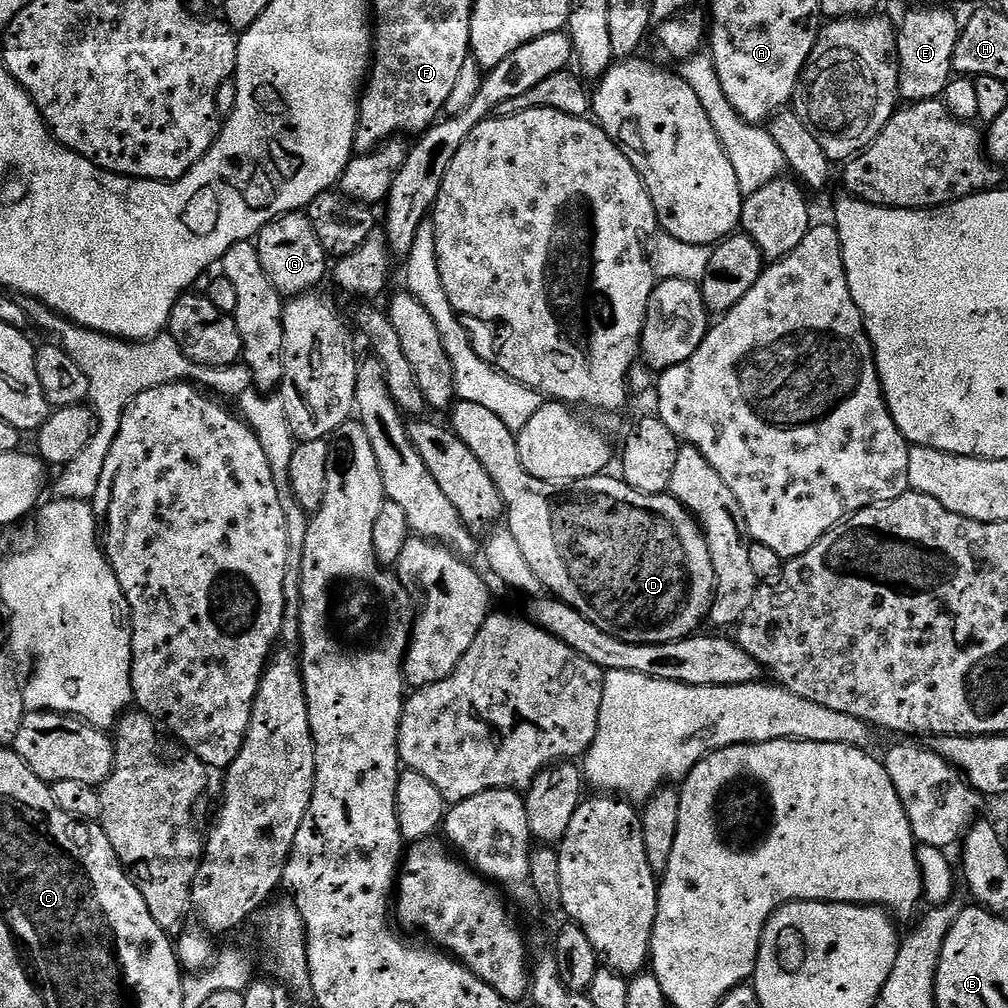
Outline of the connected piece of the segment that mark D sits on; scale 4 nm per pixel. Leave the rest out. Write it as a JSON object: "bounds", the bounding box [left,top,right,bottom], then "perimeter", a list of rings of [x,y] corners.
{"bounds":[450,399,716,644],"perimeter":[[[457,399],[452,404],[450,414],[452,414],[451,431],[456,433],[456,437],[469,447],[470,453],[474,454],[478,462],[485,467],[486,472],[493,479],[494,486],[497,487],[498,494],[501,495],[503,511],[506,513],[506,521],[508,520],[506,531],[514,534],[514,542],[518,542],[522,555],[526,557],[526,562],[530,562],[530,570],[534,570],[534,574],[545,589],[549,588],[552,591],[549,593],[553,597],[563,600],[565,604],[570,605],[574,610],[578,610],[578,614],[582,614],[590,622],[594,622],[594,626],[598,626],[598,630],[606,630],[606,634],[610,634],[614,638],[622,638],[622,642],[665,644],[675,640],[684,640],[699,629],[696,627],[703,620],[706,620],[712,607],[712,593],[715,591],[716,575],[714,574],[708,543],[704,538],[703,528],[697,524],[695,516],[691,512],[687,512],[671,494],[662,496],[642,494],[629,486],[623,478],[616,477],[615,480],[614,477],[608,476],[609,474],[567,482],[539,480],[529,474],[526,466],[522,466],[522,462],[518,458],[518,446],[516,445],[517,433],[510,431],[506,426],[506,422],[502,422],[502,418],[498,418],[498,414],[493,414],[492,411],[477,406],[475,402],[466,402],[461,399]]]}

